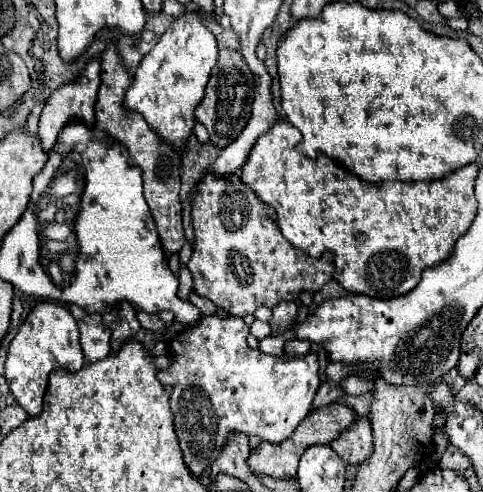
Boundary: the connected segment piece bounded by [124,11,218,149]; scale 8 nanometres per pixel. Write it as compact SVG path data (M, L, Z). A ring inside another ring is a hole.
M186 11L176 17L156 47L144 55L134 71L134 81L126 91L126 107L140 113L162 139L170 141L176 149L184 149L186 137L194 127L194 107L204 97L204 87L210 79L212 67L218 63L216 35L206 27L200 11Z

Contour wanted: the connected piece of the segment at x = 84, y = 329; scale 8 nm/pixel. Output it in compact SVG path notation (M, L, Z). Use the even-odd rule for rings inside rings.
M68 305L72 317L78 323L80 345L84 351L86 363L96 363L110 353L110 329L104 325L102 315L84 313L78 305Z

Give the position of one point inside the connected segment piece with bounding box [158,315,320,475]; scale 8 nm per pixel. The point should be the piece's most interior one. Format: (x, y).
(220, 385)

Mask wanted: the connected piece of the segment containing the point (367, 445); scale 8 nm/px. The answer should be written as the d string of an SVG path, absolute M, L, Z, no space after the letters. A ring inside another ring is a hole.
M358 417L330 447L344 459L344 463L358 465L372 453L372 427L368 417Z

